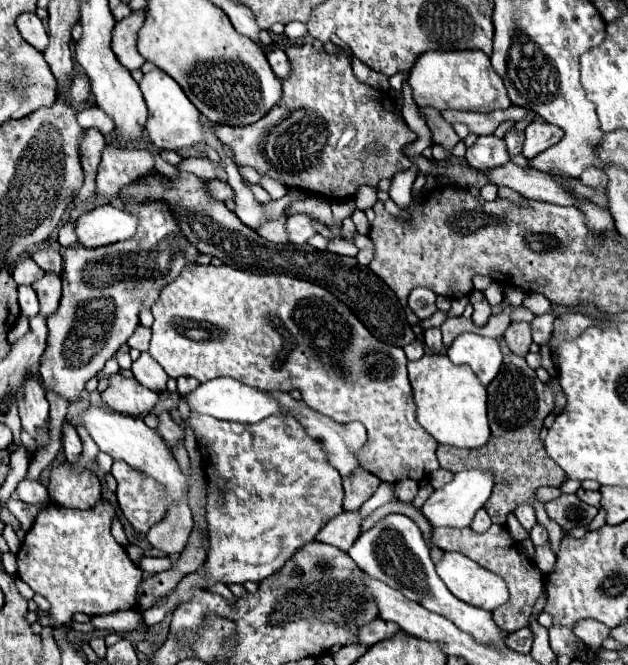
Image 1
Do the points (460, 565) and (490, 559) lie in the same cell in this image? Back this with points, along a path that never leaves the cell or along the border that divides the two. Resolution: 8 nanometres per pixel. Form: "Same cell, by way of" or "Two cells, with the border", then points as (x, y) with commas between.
Two cells, with the border (444, 552), (461, 552), (474, 560), (474, 562), (480, 564), (480, 566), (486, 568), (486, 570), (497, 574), (500, 578), (504, 579), (509, 594)

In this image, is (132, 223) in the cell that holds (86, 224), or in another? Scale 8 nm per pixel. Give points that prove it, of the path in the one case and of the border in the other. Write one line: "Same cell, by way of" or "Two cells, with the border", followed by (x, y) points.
Same cell, by way of (109, 224)

